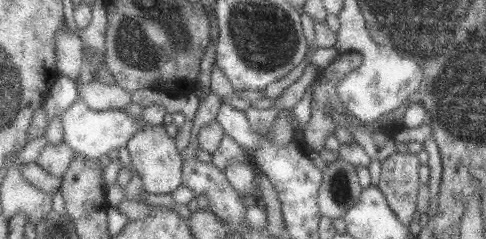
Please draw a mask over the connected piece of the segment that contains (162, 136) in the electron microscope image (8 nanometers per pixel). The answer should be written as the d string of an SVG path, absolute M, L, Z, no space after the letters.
M144 124L143 128L136 130L127 141L126 149L129 151L133 168L140 176L144 191L162 195L172 193L181 185L183 157L178 151L175 139L166 133L164 124Z

